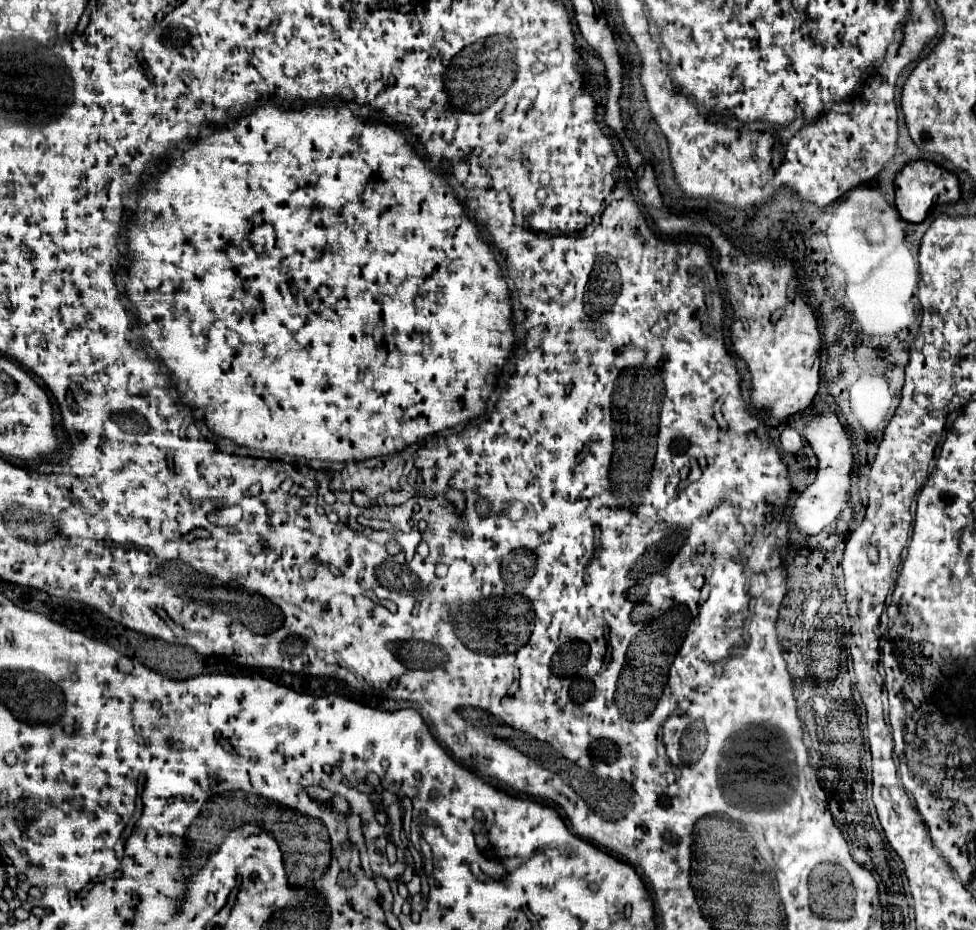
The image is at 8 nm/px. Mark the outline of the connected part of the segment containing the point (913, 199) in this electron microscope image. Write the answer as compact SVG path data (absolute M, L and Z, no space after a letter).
M912 161L908 163L894 181L896 187L896 207L904 221L908 223L922 223L934 203L940 203L942 193L946 193L946 203L956 203L960 199L960 185L958 177L954 173L948 173L940 169L934 163L928 161Z

